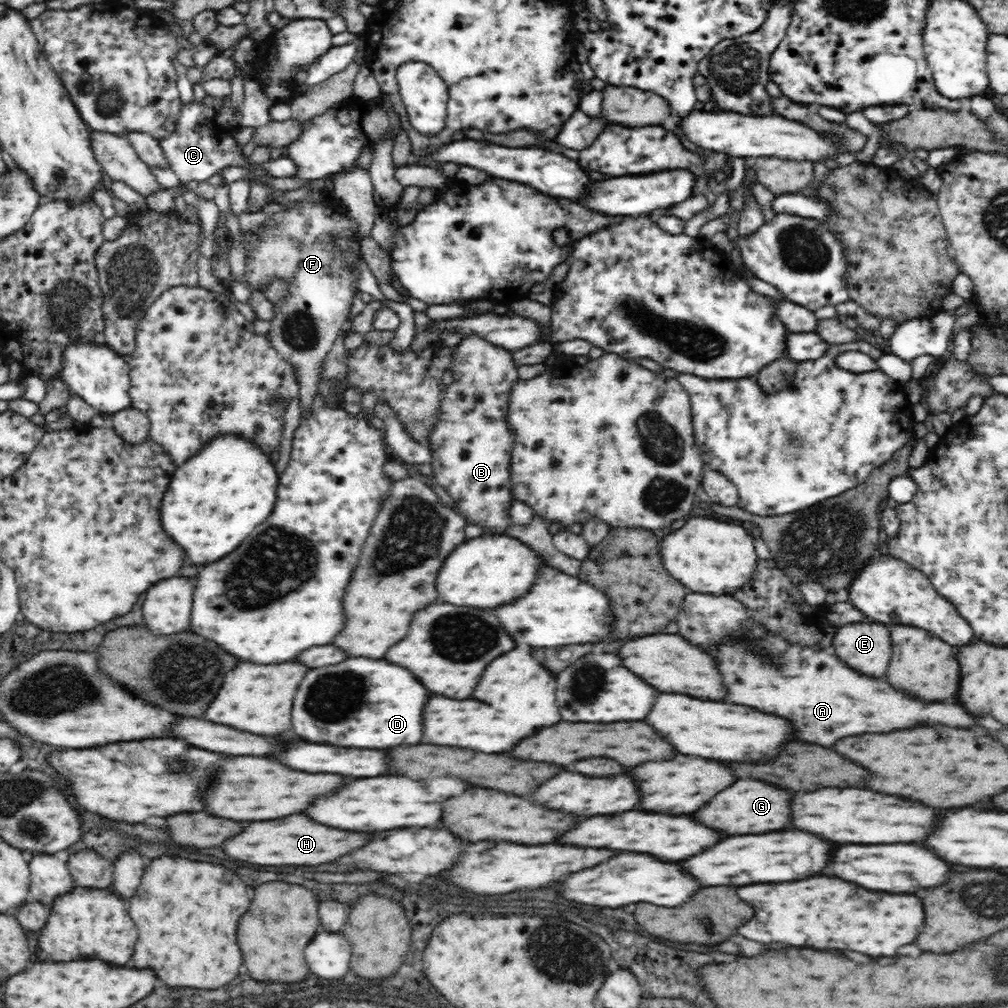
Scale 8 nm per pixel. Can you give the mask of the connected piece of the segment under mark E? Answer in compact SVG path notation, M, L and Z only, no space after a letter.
M845 624L834 638L834 654L850 668L868 674L884 676L890 664L890 632L882 624Z

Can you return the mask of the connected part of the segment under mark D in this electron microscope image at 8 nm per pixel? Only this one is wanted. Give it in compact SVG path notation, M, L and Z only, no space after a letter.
M350 658L342 664L312 670L294 700L294 732L314 744L334 744L342 748L394 748L420 744L422 704L430 692L388 660Z

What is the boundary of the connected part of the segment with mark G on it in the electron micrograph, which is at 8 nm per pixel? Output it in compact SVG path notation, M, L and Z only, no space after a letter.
M760 780L738 782L726 792L718 794L710 806L696 814L696 820L722 830L726 834L758 834L758 832L774 832L788 828L786 824L786 796L790 796L784 788L774 788L772 784Z

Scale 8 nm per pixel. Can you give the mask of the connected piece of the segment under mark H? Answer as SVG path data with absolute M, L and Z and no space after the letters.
M300 814L282 820L252 822L244 834L226 842L224 850L234 858L262 866L320 866L336 862L338 856L346 856L346 852L350 852L350 848L358 848L362 840L366 840L364 832L326 828L322 824L314 824L314 820L306 820L306 816Z

